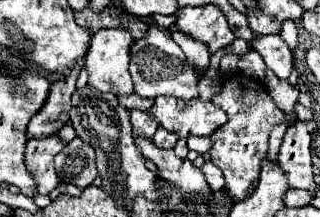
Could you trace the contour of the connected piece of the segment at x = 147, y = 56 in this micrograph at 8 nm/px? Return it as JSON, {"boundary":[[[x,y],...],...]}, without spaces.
{"boundary":[[[150,26],[146,36],[134,40],[134,44],[130,46],[130,74],[134,82],[134,92],[142,98],[156,98],[166,94],[180,100],[192,100],[198,96],[198,74],[186,64],[184,52],[172,40],[170,32],[158,26]]]}

